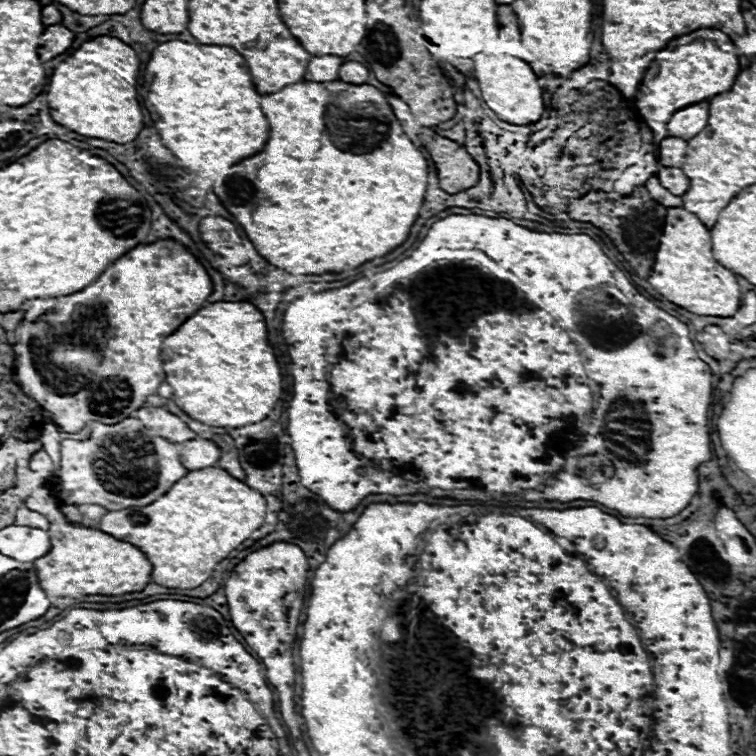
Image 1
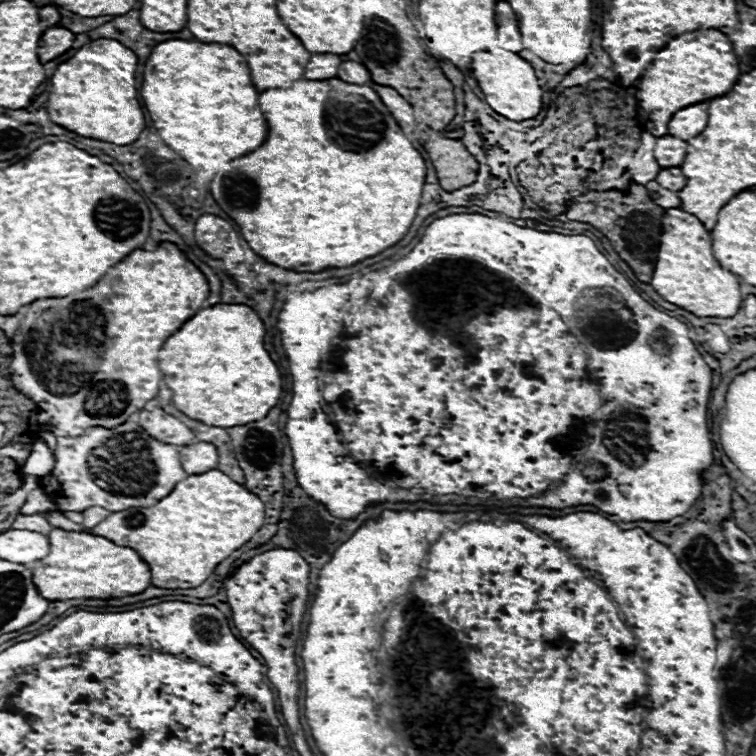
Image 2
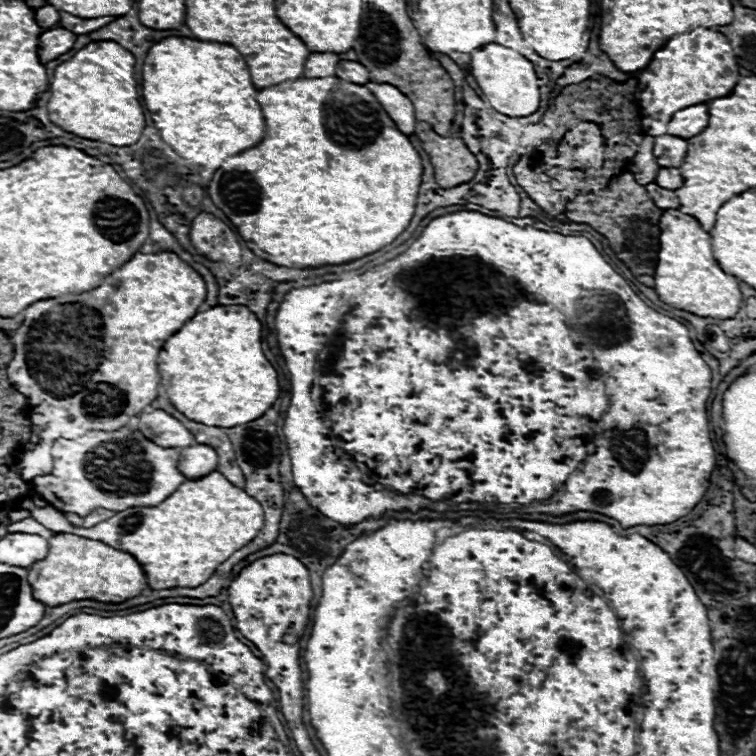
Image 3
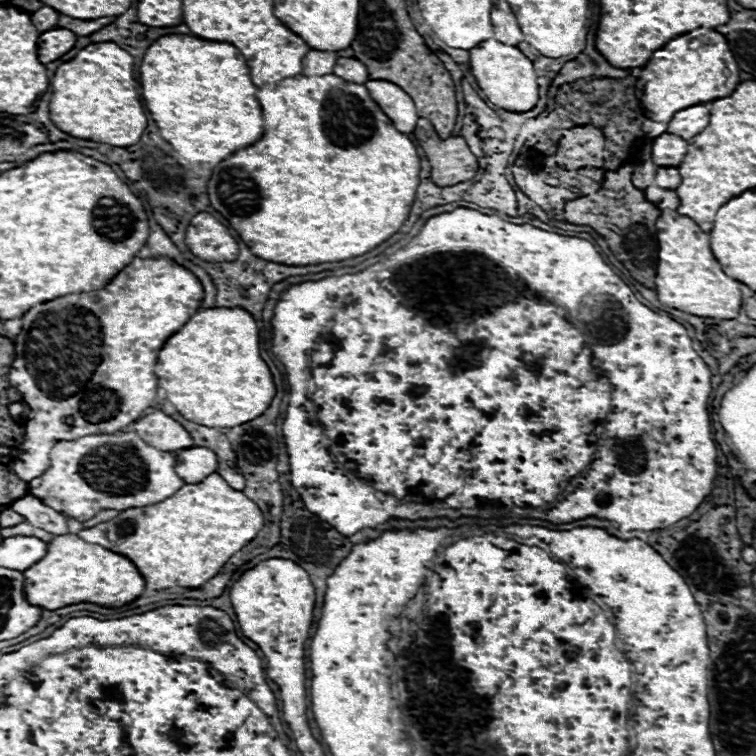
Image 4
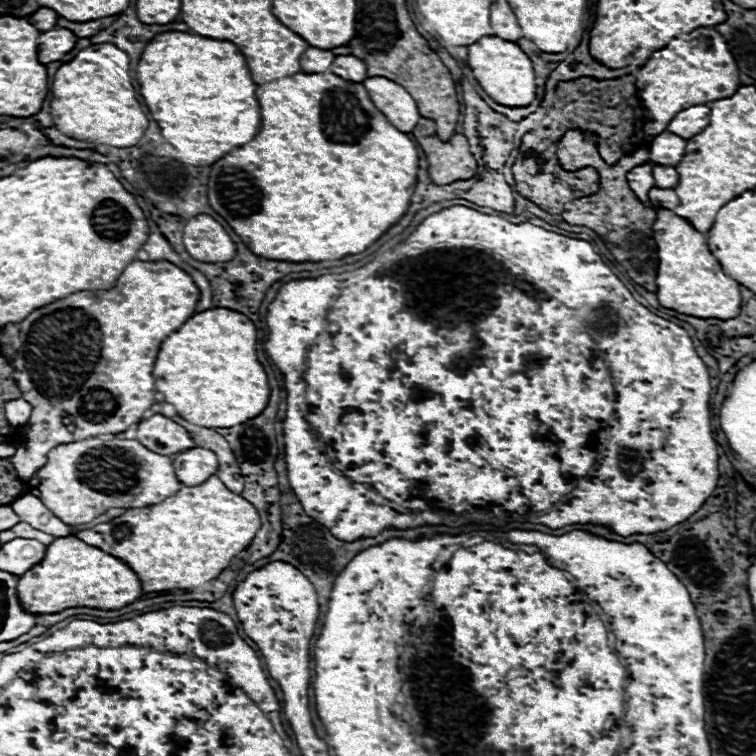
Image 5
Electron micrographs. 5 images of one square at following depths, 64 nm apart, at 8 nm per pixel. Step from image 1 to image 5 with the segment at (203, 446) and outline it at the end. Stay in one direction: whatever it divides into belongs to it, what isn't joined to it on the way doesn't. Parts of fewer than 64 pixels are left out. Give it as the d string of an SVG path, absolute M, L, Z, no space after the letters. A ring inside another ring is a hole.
M192 448L174 456L176 476L184 486L196 486L208 480L218 470L216 454L206 448Z

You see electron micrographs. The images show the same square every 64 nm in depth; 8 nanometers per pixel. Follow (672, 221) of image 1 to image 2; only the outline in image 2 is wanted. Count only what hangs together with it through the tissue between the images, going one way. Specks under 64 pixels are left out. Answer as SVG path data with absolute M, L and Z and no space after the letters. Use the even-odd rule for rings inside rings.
M682 208L666 210L662 218L660 250L650 284L664 300L696 316L732 318L742 302L740 278L718 264L712 254L710 232L704 230L698 218L692 218L692 214L684 212Z

